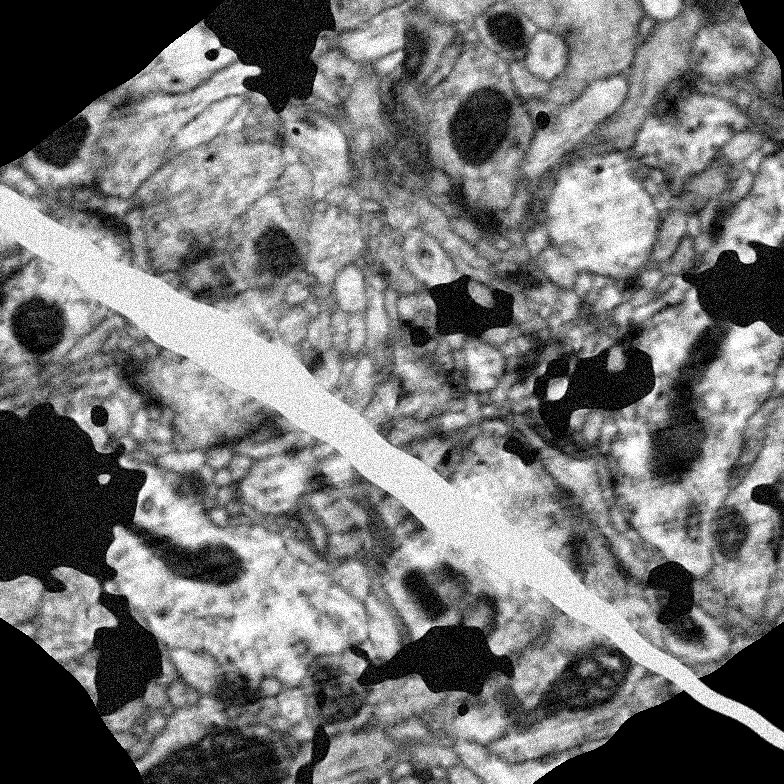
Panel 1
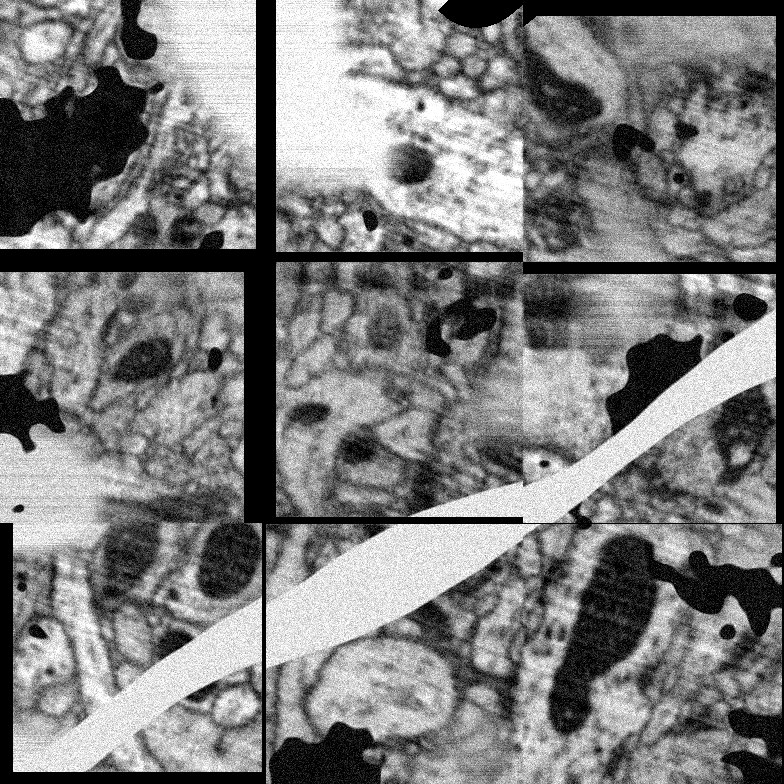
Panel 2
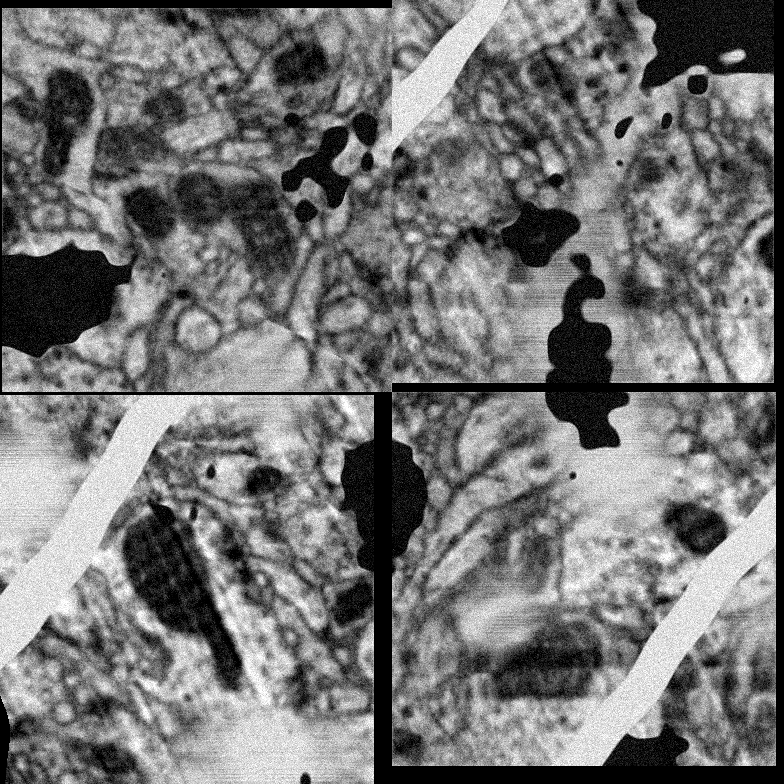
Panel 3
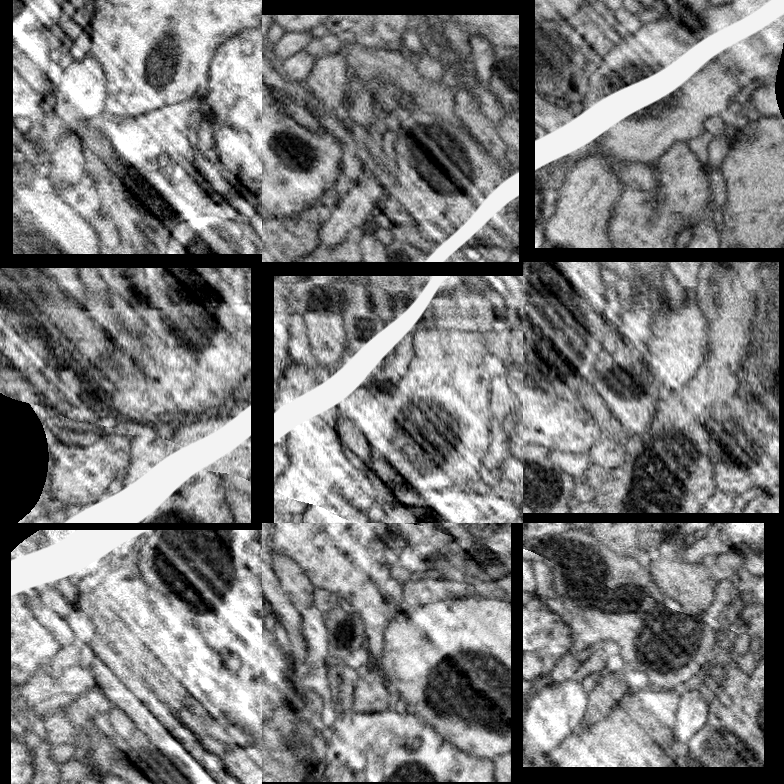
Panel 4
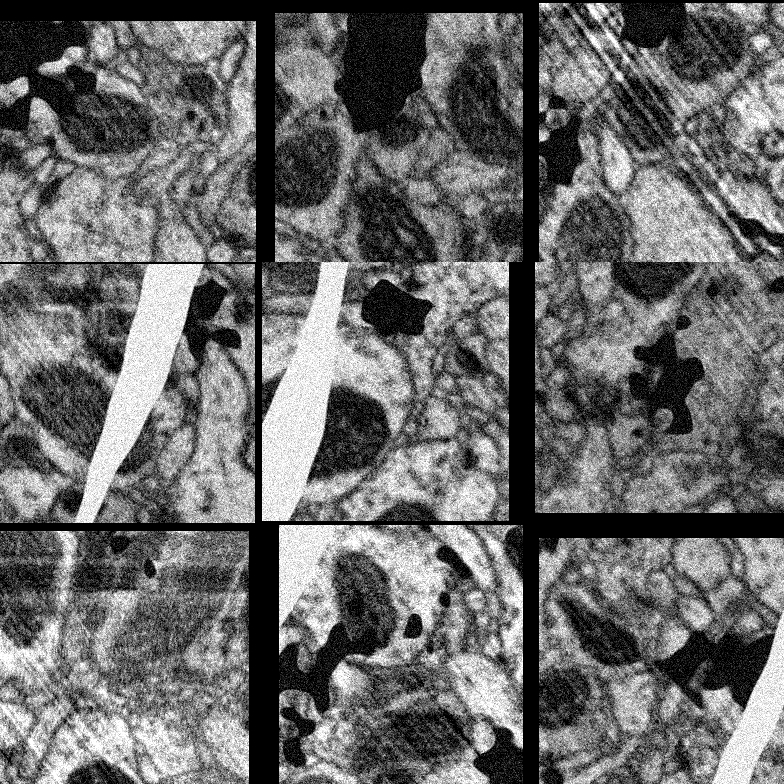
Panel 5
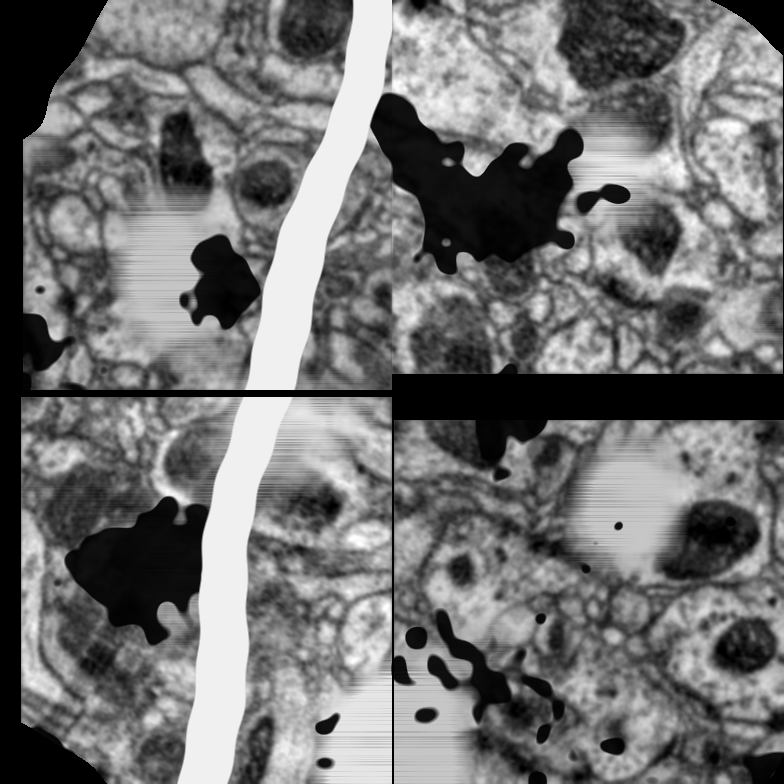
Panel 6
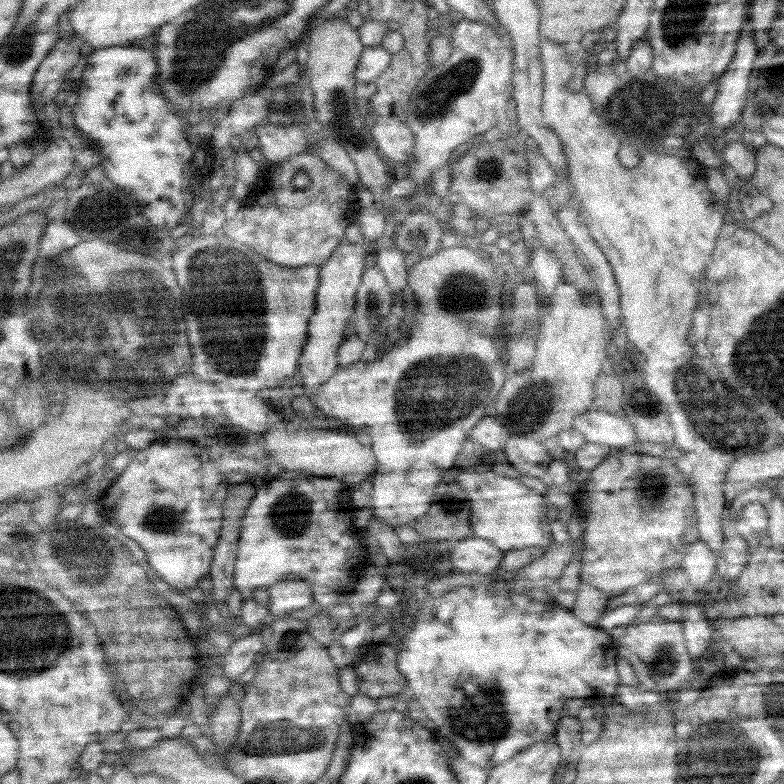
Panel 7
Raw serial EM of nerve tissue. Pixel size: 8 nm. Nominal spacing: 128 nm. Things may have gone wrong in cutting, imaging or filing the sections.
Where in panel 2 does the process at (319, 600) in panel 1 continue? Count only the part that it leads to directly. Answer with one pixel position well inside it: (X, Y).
(461, 165)

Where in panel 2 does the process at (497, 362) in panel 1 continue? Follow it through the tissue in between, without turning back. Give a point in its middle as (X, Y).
(406, 436)

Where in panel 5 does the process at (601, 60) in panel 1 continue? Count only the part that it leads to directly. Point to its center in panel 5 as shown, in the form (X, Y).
(671, 229)

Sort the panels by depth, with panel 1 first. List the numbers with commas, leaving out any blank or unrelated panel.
1, 2, 3, 4, 5, 6, 7

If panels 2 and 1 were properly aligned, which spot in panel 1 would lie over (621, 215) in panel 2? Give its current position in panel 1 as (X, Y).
(387, 705)

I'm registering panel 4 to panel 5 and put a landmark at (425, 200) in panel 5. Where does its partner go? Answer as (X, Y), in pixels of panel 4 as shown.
(617, 462)

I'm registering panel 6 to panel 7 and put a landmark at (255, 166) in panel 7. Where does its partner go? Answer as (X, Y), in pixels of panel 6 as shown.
(126, 364)

